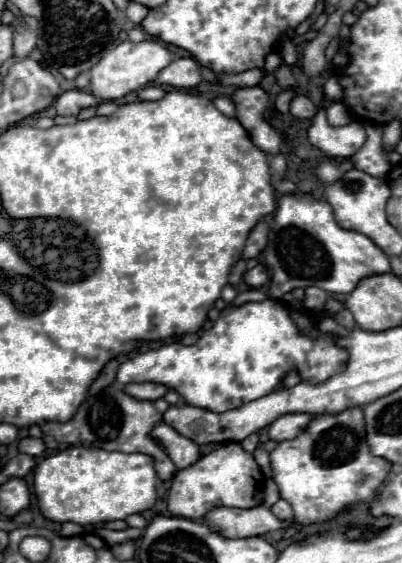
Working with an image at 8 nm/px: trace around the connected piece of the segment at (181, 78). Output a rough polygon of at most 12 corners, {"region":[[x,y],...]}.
{"region":[[194,58],[174,60],[156,84],[194,88],[202,74]]}

